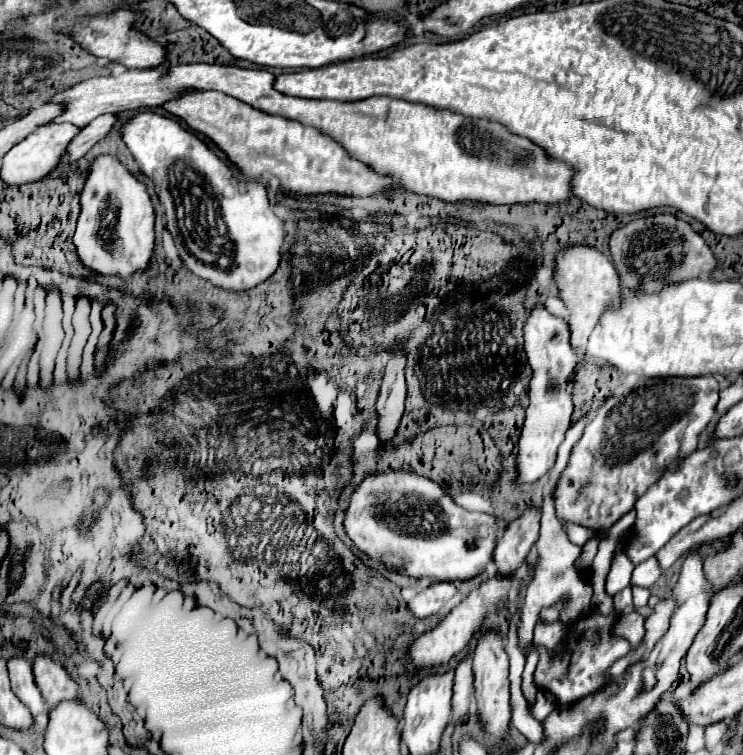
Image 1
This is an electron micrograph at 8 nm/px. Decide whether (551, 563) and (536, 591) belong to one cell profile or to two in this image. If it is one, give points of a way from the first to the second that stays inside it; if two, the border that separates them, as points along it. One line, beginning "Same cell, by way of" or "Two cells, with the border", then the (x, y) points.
Same cell, by way of (544, 579)

